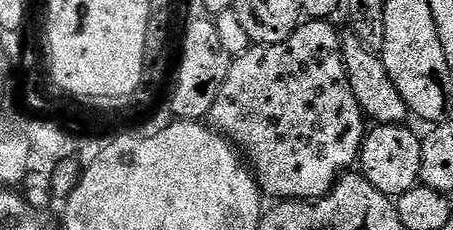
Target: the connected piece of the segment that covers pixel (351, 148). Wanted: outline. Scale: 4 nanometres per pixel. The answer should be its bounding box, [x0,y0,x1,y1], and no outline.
[208,21,368,201]

